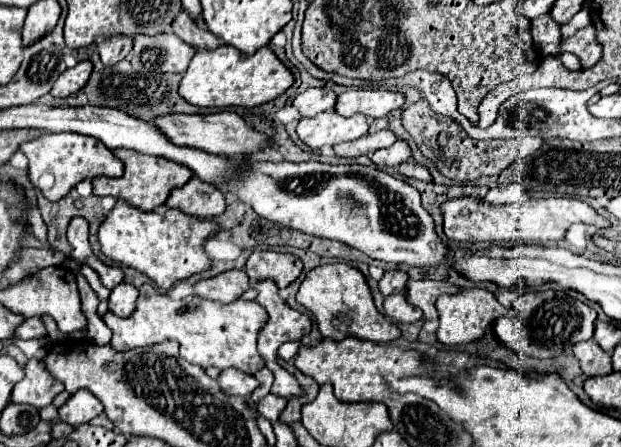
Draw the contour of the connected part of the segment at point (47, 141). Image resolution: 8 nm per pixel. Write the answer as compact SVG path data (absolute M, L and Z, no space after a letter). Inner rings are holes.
M60 132L60 134L42 134L36 140L20 144L20 150L28 158L28 178L50 202L64 198L82 178L110 176L120 178L124 174L124 164L112 156L112 152L96 138Z

